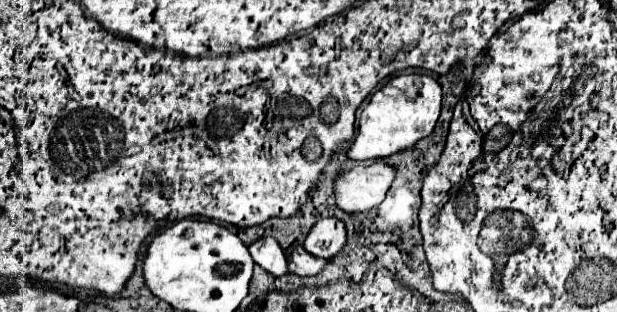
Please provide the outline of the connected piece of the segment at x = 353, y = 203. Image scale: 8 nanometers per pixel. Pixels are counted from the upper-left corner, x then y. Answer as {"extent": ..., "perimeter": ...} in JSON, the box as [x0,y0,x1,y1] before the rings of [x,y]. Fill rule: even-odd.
{"extent":[335,162,397,212],"perimeter":[[[385,162],[343,172],[335,182],[337,206],[345,212],[365,212],[379,206],[385,200],[395,174],[397,168]]]}

